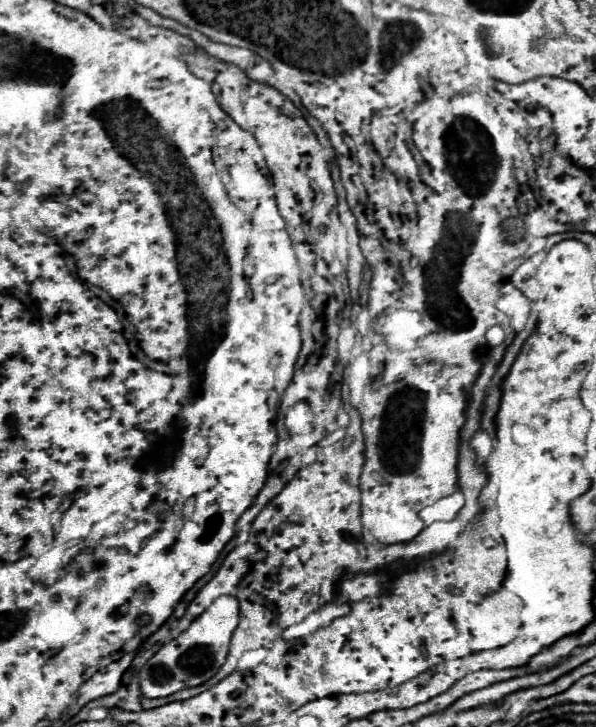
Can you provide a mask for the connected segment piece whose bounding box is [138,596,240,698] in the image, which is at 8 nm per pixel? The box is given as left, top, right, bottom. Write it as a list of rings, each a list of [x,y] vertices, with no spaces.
[[[234,596],[216,598],[206,612],[202,612],[188,630],[184,630],[178,638],[164,644],[140,670],[140,690],[146,698],[162,698],[170,696],[182,688],[200,686],[210,680],[226,660],[230,638],[234,628],[238,626],[238,600]]]

